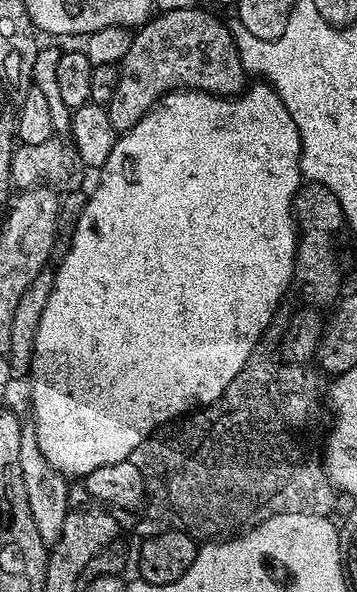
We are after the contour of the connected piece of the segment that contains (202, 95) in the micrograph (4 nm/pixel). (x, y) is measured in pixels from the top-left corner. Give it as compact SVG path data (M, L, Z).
M256 81L256 84L249 86L239 97L221 97L219 95L207 95L204 91L173 91L161 98L155 107L150 107L148 112L139 119L129 131L123 132L117 138L114 149L110 157L106 157L104 166L99 168L100 184L87 196L87 203L82 209L80 220L76 226L76 232L72 238L68 251L63 259L59 260L52 276L52 288L50 297L46 301L46 309L42 309L42 321L38 321L38 333L34 337L34 349L32 350L32 366L30 368L30 380L32 379L32 419L38 437L38 449L50 461L50 465L65 477L83 477L90 474L94 469L102 465L117 463L123 459L128 459L136 446L148 435L152 434L156 428L168 423L171 419L177 418L205 403L212 403L238 377L238 373L253 358L252 350L256 347L256 342L260 339L260 334L272 323L272 318L276 315L276 306L280 303L280 298L284 295L284 290L294 283L294 272L296 269L296 221L294 218L294 200L297 191L302 186L302 176L300 174L300 134L298 125L294 125L294 118L286 111L286 105L278 97L278 93L273 91L267 83Z

